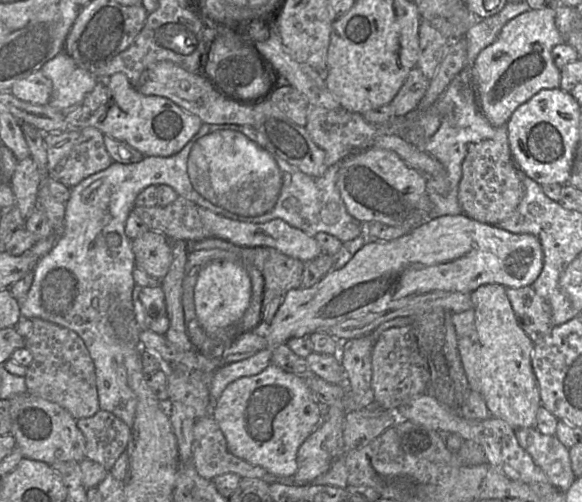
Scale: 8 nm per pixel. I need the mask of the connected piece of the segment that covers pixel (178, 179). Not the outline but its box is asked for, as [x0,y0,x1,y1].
[17,123,364,428]

